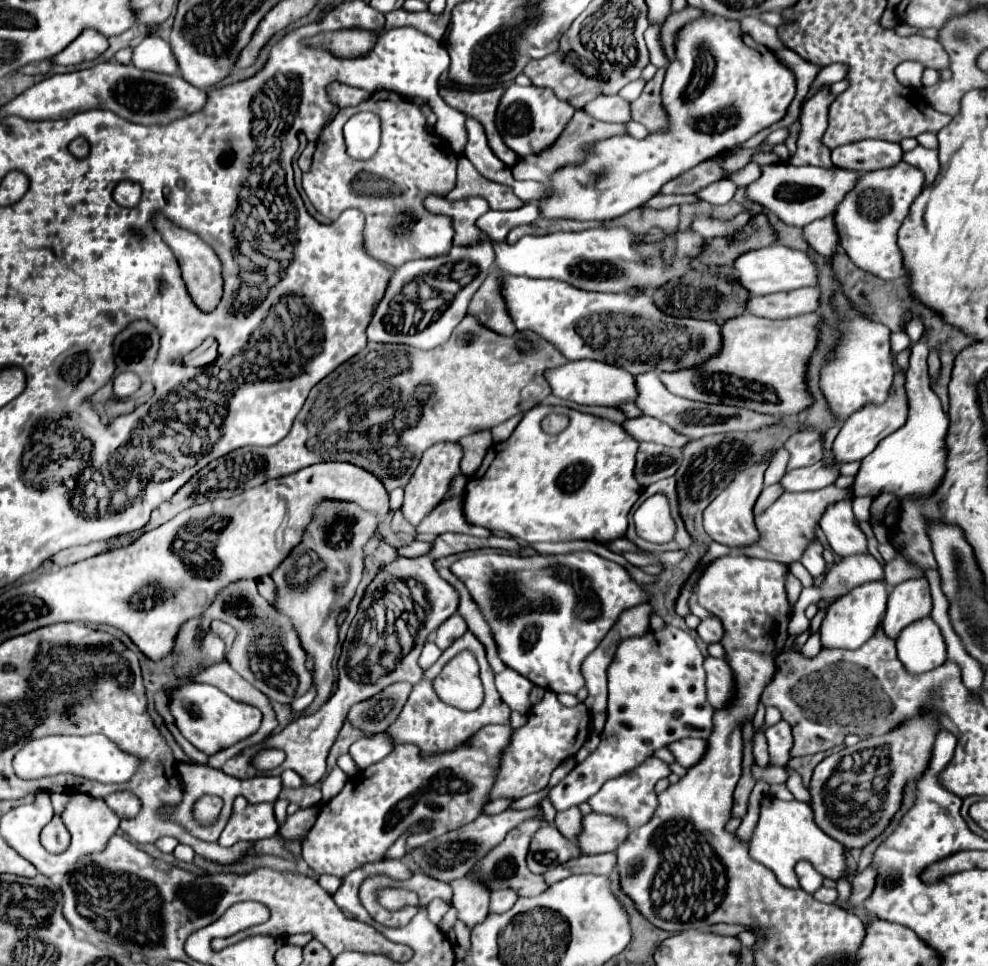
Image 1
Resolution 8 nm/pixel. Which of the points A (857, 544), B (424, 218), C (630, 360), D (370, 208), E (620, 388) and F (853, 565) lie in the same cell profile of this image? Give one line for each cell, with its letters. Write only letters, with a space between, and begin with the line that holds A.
A
B D
C
E
F

